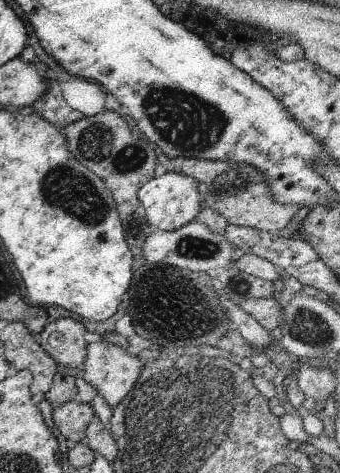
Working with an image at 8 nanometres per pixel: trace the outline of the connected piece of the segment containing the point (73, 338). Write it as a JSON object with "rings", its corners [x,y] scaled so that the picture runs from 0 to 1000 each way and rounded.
{"rings":[[[176,670],[141,683],[126,704],[103,706],[103,721],[162,759],[179,782],[229,789],[250,765],[256,725],[247,687],[221,674]]]}

